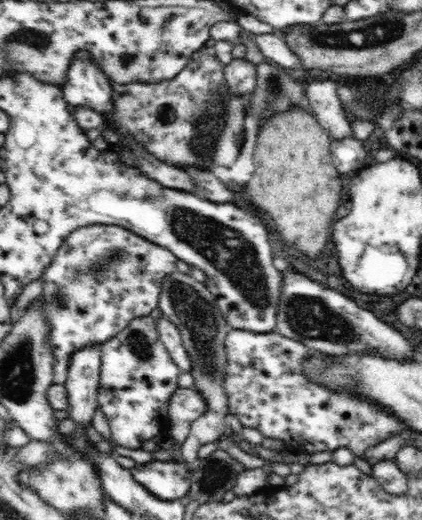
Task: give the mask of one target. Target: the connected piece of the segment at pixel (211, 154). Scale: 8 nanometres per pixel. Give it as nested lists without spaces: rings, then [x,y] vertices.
[[[205,46],[191,56],[187,67],[172,80],[153,85],[135,82],[127,85],[111,83],[113,112],[105,114],[105,122],[109,121],[121,138],[135,140],[141,144],[142,148],[158,161],[177,167],[188,166],[206,171],[209,166],[230,167],[239,156],[237,140],[243,130],[246,105],[243,99],[245,96],[231,95],[228,91],[224,68],[217,60],[215,48]]]

